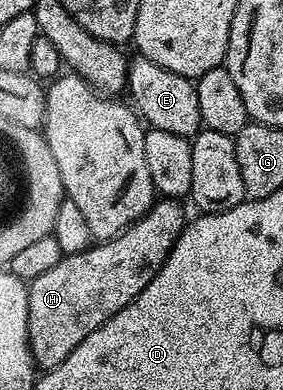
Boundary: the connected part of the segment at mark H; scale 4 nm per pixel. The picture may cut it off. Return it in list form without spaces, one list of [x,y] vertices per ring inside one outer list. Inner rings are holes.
[[[160,198],[118,236],[96,242],[82,252],[63,255],[50,272],[42,272],[42,276],[27,283],[28,347],[33,363],[41,371],[62,364],[94,328],[122,312],[154,280],[186,225],[180,206],[183,205],[175,198]]]

